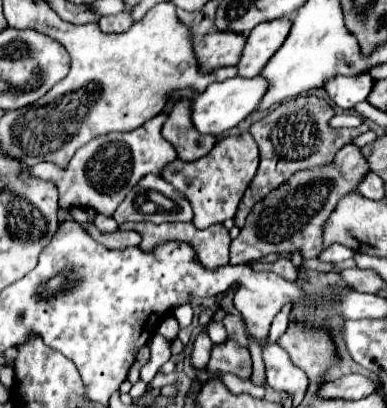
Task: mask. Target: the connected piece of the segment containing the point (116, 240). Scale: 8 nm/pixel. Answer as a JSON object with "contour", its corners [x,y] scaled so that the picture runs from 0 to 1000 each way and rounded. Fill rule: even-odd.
{"contour":[[[204,547],[251,596],[261,596],[276,610],[318,610],[318,605],[349,605],[364,596],[364,576],[349,566],[292,566],[292,571],[261,571],[240,547]]]}

